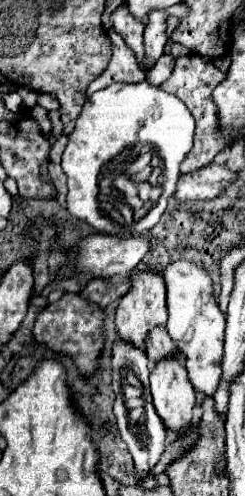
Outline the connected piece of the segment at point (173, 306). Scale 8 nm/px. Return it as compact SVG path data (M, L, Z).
M177 260L171 262L163 272L167 286L167 332L177 342L177 348L187 358L189 380L195 390L205 396L213 396L219 388L221 376L221 360L223 360L223 338L225 338L225 314L219 310L217 300L213 296L211 278L205 270L197 268L193 262Z

